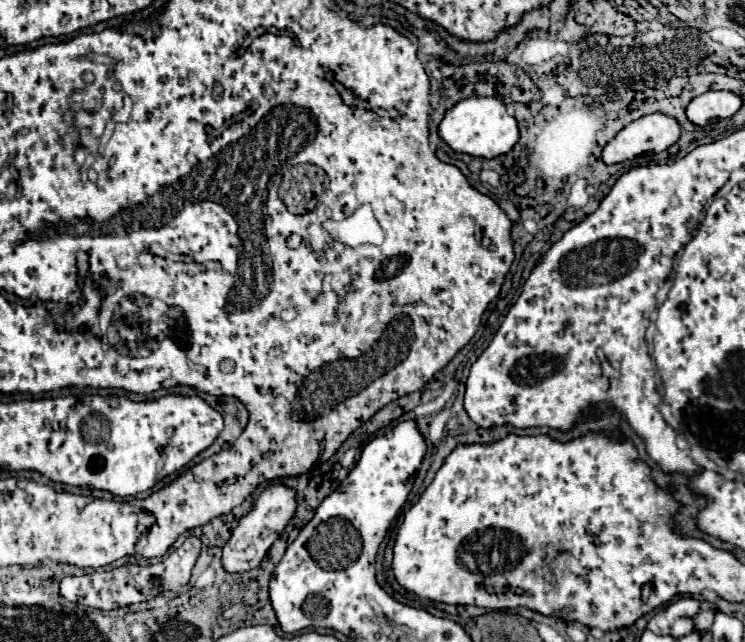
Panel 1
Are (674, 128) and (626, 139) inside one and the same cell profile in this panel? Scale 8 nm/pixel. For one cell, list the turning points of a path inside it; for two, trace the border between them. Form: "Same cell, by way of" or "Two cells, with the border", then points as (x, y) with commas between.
Same cell, by way of (650, 130)

